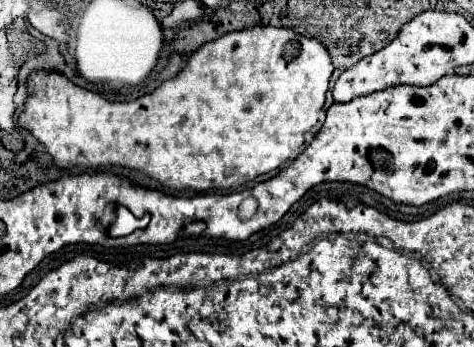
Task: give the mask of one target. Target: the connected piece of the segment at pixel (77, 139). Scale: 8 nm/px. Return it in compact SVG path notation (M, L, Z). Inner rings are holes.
M254 26L254 28L246 28L246 30L238 30L238 32L228 32L222 38L212 40L212 42L200 46L190 56L186 68L176 78L166 80L152 94L146 94L146 96L142 96L138 100L132 100L132 102L108 102L100 94L84 90L84 88L76 86L76 84L72 84L58 70L38 70L38 72L32 72L26 78L28 96L26 96L26 102L24 102L24 110L22 110L20 118L18 118L18 124L22 128L26 128L46 148L46 152L52 156L54 164L60 170L66 170L70 166L82 166L82 168L88 168L88 170L128 168L128 170L142 172L142 174L150 176L154 182L166 184L172 190L196 190L196 192L230 190L230 188L238 188L244 182L254 180L260 174L268 174L268 172L280 168L304 144L306 132L318 122L318 114L324 108L324 100L326 100L326 92L328 92L328 80L330 80L332 72L334 72L334 66L330 62L330 56L328 56L326 48L318 40L304 38L304 36L300 36L300 34L296 34L296 32L288 30L288 28Z

